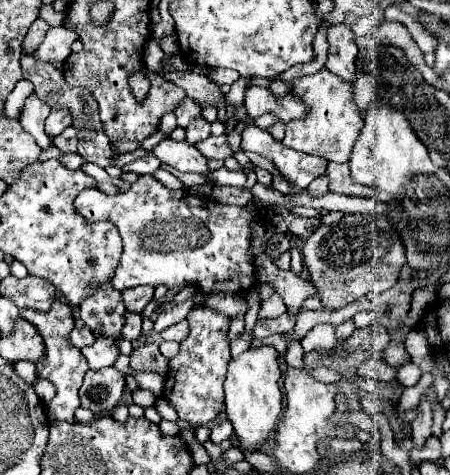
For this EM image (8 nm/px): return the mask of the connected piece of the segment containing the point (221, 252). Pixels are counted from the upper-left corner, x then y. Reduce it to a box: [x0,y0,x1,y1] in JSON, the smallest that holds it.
[74,175,258,293]

